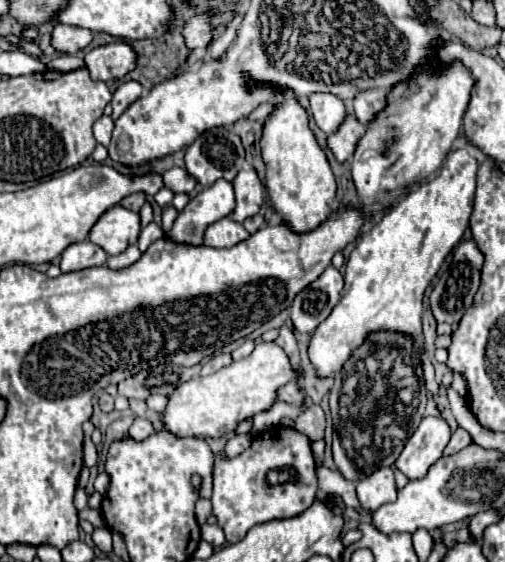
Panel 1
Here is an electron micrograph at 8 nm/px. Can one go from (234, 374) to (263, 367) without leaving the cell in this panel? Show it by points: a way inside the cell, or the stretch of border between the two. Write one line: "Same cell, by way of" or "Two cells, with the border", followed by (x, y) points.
Same cell, by way of (248, 379)

